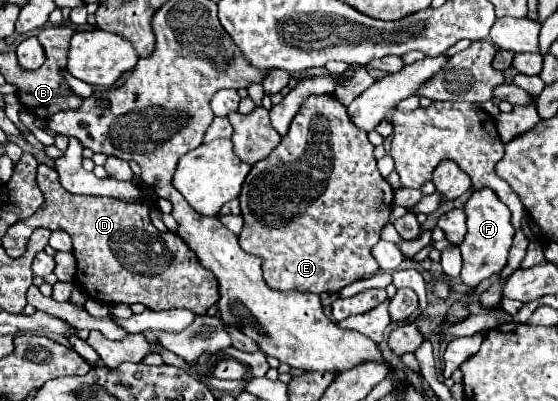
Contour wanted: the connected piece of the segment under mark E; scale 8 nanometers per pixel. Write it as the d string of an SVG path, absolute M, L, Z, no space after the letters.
M322 94L304 100L278 148L252 166L238 198L244 216L244 228L238 238L242 250L262 260L264 280L270 288L314 294L338 292L380 270L370 248L380 240L380 230L390 218L394 190L380 176L372 150L374 146L368 142L366 132L348 120L346 108L336 96Z

